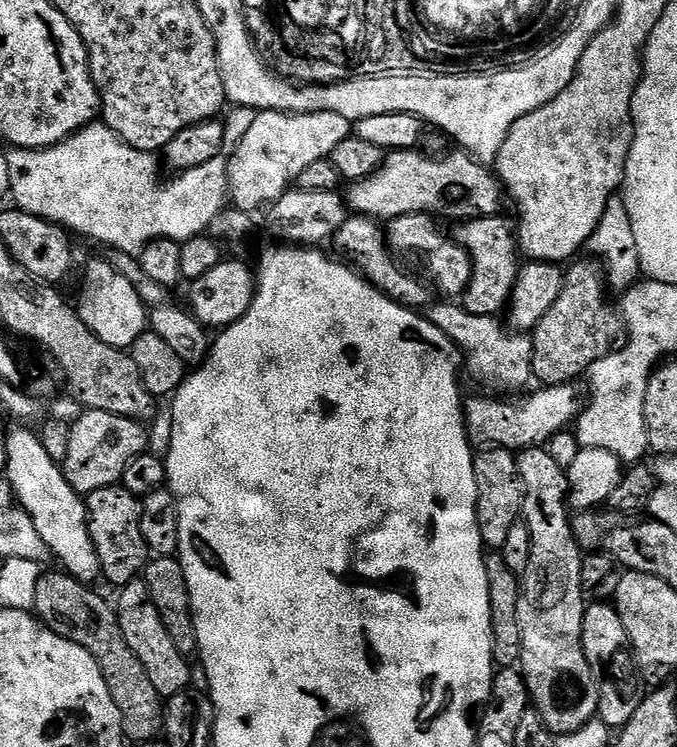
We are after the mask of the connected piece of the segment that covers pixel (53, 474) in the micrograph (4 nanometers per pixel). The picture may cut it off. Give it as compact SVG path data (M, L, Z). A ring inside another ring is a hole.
M12 426L8 429L6 478L16 495L15 503L23 512L30 514L38 534L51 549L55 559L60 559L59 565L63 571L86 585L95 585L95 580L99 581L102 573L94 542L90 538L85 497L73 490L68 479L64 477L63 467L50 458L41 437L28 428L31 427Z

